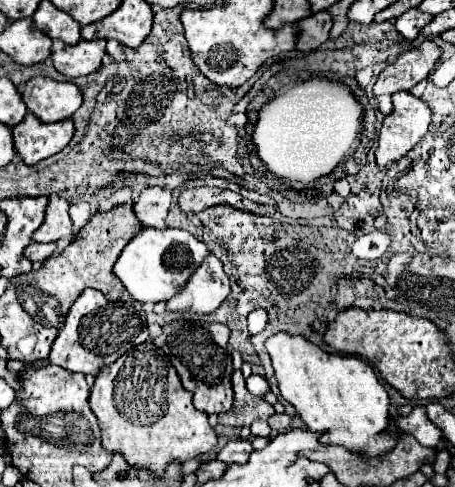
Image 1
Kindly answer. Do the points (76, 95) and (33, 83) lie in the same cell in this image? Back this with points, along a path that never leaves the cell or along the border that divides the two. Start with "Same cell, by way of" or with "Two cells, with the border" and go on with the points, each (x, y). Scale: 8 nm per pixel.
Same cell, by way of (55, 90)

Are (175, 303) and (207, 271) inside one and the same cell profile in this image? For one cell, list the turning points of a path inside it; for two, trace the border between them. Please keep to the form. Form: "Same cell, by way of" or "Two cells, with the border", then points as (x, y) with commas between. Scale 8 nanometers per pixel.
Same cell, by way of (192, 288)

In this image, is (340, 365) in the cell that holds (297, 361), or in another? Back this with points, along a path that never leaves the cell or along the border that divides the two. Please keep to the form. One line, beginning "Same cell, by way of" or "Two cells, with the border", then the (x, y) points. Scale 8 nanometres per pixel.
Same cell, by way of (313, 361)

